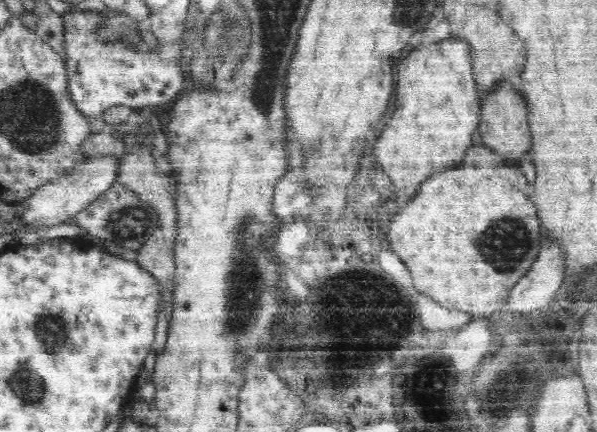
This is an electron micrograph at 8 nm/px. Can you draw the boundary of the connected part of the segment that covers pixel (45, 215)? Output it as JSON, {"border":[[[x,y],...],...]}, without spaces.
{"border":[[[116,155],[87,158],[83,163],[76,165],[71,173],[61,176],[43,187],[39,187],[23,202],[16,204],[17,217],[24,224],[37,227],[37,229],[71,222],[73,216],[83,211],[87,205],[93,203],[117,182],[115,179],[118,179],[120,161],[121,159],[118,159]]]}

